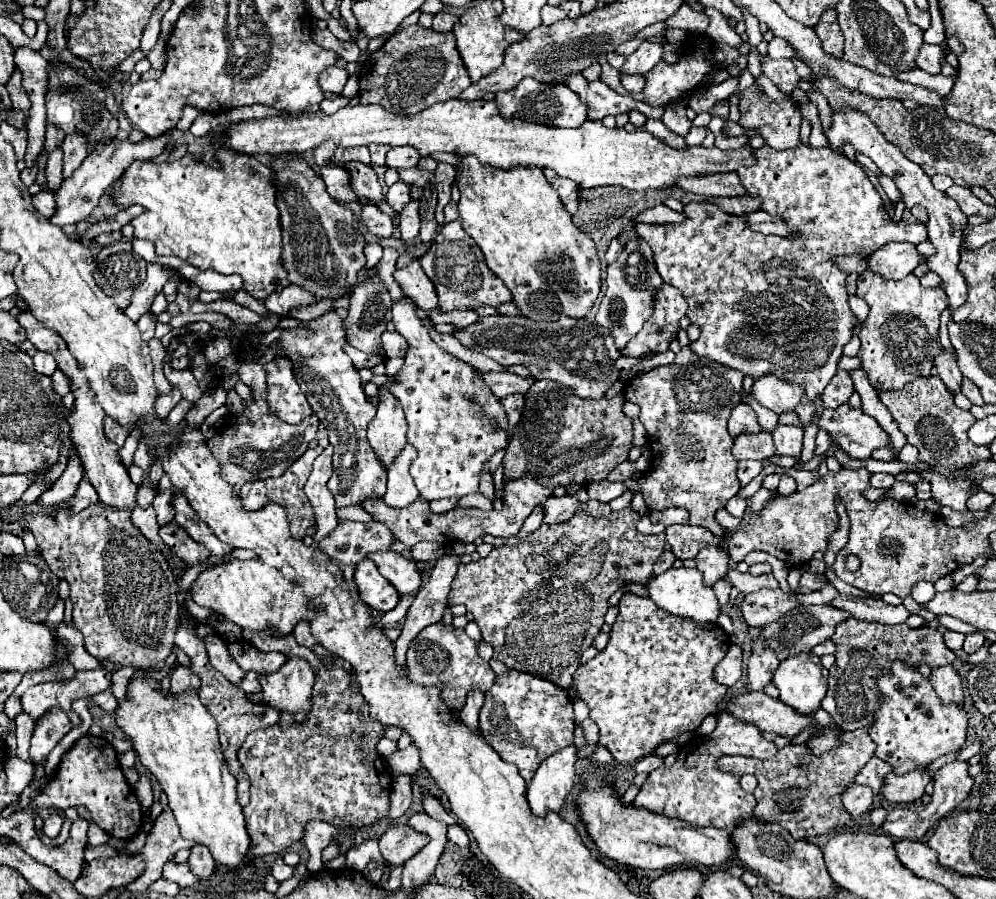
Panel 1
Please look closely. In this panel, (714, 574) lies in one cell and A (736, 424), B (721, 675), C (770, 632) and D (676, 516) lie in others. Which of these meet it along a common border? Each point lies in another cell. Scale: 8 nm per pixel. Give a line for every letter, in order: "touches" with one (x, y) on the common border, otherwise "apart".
A: apart
B: apart
C: apart
D: apart

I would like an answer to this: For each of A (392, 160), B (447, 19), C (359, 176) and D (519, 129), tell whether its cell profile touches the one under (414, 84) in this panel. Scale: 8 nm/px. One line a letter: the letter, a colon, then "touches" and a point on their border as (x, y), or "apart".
A: apart
B: touches (440, 32)
C: apart
D: touches (406, 113)

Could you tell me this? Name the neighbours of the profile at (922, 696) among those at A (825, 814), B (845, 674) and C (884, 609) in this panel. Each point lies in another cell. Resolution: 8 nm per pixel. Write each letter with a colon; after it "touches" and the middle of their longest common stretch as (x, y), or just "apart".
A: touches (871, 739)
B: touches (878, 699)
C: apart

